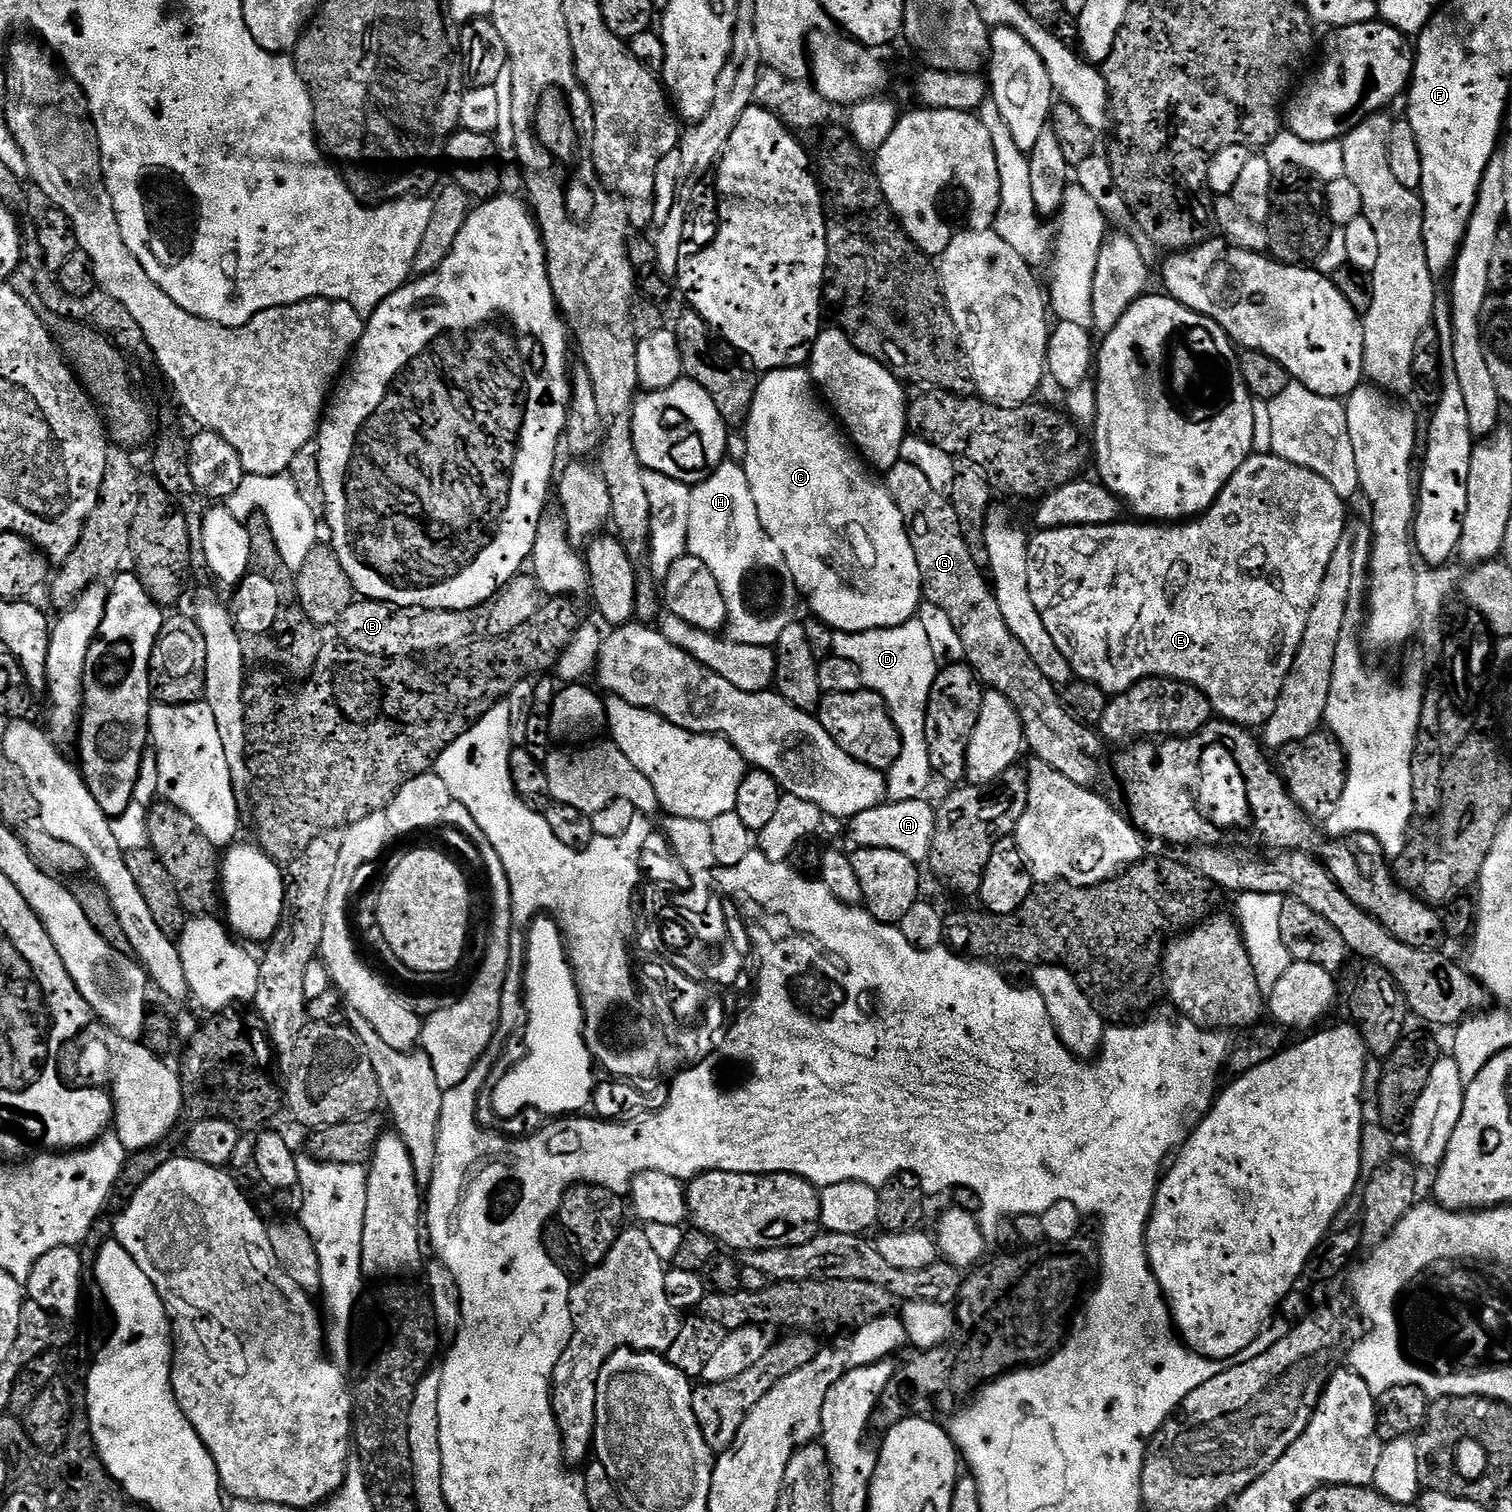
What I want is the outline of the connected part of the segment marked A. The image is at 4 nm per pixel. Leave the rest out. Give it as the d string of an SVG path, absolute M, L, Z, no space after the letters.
M927 799L894 800L874 806L870 810L862 810L862 814L852 817L852 840L856 848L881 848L882 850L898 850L898 854L906 854L918 866L927 861L932 853L934 830L936 829L936 808L927 804Z

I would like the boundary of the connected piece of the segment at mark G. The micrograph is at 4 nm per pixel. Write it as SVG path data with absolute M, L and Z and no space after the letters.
M900 460L898 463L886 474L886 487L888 493L894 498L894 502L898 506L898 510L902 510L902 518L904 519L904 525L908 528L908 537L910 542L914 546L914 558L918 558L918 570L920 571L920 587L922 589L922 596L925 601L934 606L938 606L938 609L942 610L946 614L947 618L950 618L950 623L954 626L954 630L957 631L958 637L962 640L962 646L964 647L964 660L969 668L976 671L976 675L980 677L981 685L987 686L991 691L1000 692L1005 695L1006 698L1013 703L1014 710L1020 715L1020 721L1024 724L1024 742L1027 751L1031 753L1033 757L1042 762L1046 762L1046 766L1054 766L1054 770L1058 770L1058 774L1064 775L1066 778L1070 778L1070 782L1078 782L1078 786L1083 788L1092 788L1096 786L1096 783L1104 776L1104 747L1106 747L1105 741L1102 739L1099 731L1095 727L1084 724L1081 720L1077 720L1075 716L1069 712L1067 706L1062 699L1062 692L1057 685L1050 682L1050 678L1046 678L1046 674L1042 674L1042 670L1038 670L1037 664L1034 662L1034 658L1030 658L1030 654L1026 654L1026 646L1022 646L1022 642L1018 642L1018 638L1014 638L1014 634L1010 634L1010 626L1006 626L1006 618L1002 618L1002 610L998 610L998 602L996 601L996 593L992 591L990 587L990 580L987 575L981 570L979 566L974 562L974 558L970 554L970 550L966 546L966 538L962 534L962 526L958 522L958 514L954 514L954 506L951 499L942 494L938 494L938 490L934 490L934 486L930 486L929 480L926 478L926 474L922 474L922 470L918 470L918 466L910 466L910 462Z

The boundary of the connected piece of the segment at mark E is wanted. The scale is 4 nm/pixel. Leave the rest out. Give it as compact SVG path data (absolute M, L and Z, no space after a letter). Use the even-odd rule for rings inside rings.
M1253 454L1246 462L1242 462L1242 466L1238 466L1238 470L1234 470L1215 502L1205 512L1187 522L1117 522L1102 526L1070 526L1037 531L1037 536L1033 535L1028 542L1030 598L1034 598L1034 606L1044 610L1042 622L1046 622L1050 638L1054 638L1054 646L1062 650L1079 679L1096 684L1109 694L1125 692L1127 688L1133 688L1139 680L1149 678L1180 680L1183 684L1202 690L1219 719L1256 730L1268 723L1278 706L1284 680L1296 661L1302 634L1306 634L1310 610L1318 598L1322 578L1326 578L1326 566L1330 566L1330 558L1334 558L1338 542L1345 539L1344 507L1346 501L1338 498L1338 490L1334 490L1334 486L1330 486L1330 482L1326 482L1322 474L1314 474L1314 470L1306 470L1294 462L1286 462L1281 456ZM1048 608L1076 608L1076 624L1072 624L1070 613L1050 612Z

